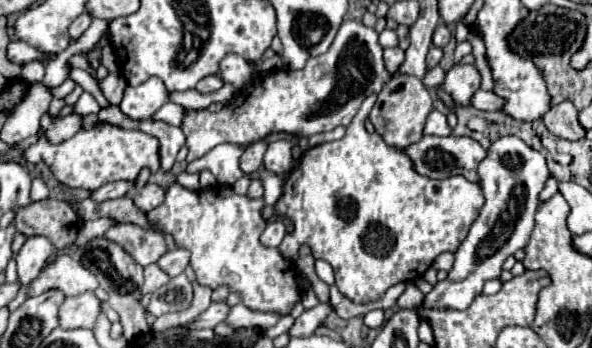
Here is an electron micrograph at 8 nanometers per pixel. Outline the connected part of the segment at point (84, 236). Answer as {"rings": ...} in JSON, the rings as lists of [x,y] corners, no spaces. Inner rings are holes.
{"rings":[[[101,218],[101,220],[95,220],[95,222],[85,222],[85,224],[81,226],[79,236],[77,236],[77,244],[83,246],[83,244],[87,244],[91,238],[103,236],[111,224],[113,224],[111,218]]]}

